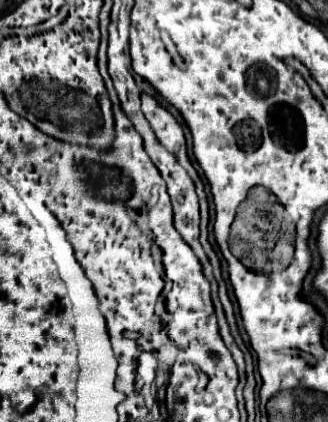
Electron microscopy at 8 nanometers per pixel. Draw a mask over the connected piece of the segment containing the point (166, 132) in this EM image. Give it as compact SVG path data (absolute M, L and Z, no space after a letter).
M142 92L142 112L144 112L144 116L148 118L152 130L156 132L160 144L166 146L166 150L170 150L178 158L178 162L188 170L188 174L192 176L199 197L200 211L201 213L207 213L208 223L210 215L207 194L196 168L192 166L192 162L188 158L186 138L184 138L184 130L182 130L180 122L162 104L158 104L156 98L144 98L144 96L150 96L150 94Z

